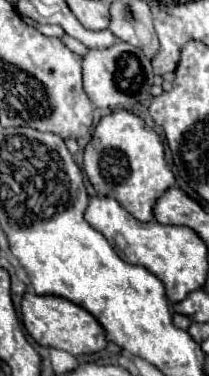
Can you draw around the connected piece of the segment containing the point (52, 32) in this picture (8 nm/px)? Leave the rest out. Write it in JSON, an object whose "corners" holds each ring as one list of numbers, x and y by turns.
{"corners":[[23,16,23,22,27,22,27,24,31,24,31,26,35,26,41,34,45,34,45,36,63,36,65,32,63,32,63,28,61,26,43,26,43,24,39,24,39,22,35,22,35,20,31,20,31,18,27,18,27,16]]}

